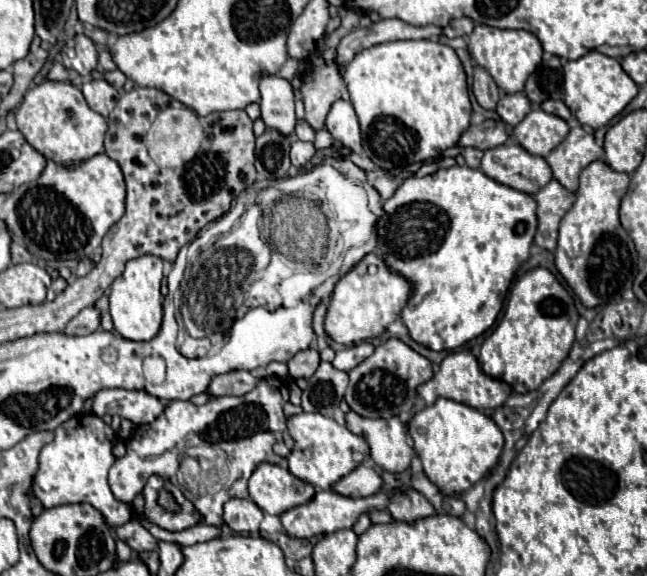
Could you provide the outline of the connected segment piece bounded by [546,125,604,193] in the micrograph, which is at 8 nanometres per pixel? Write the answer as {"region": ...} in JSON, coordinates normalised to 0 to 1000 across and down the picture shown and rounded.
{"region":[[[887,217],[875,241],[844,273],[856,311],[884,335],[893,332],[896,297],[927,276],[934,276],[934,259],[896,217]]]}

